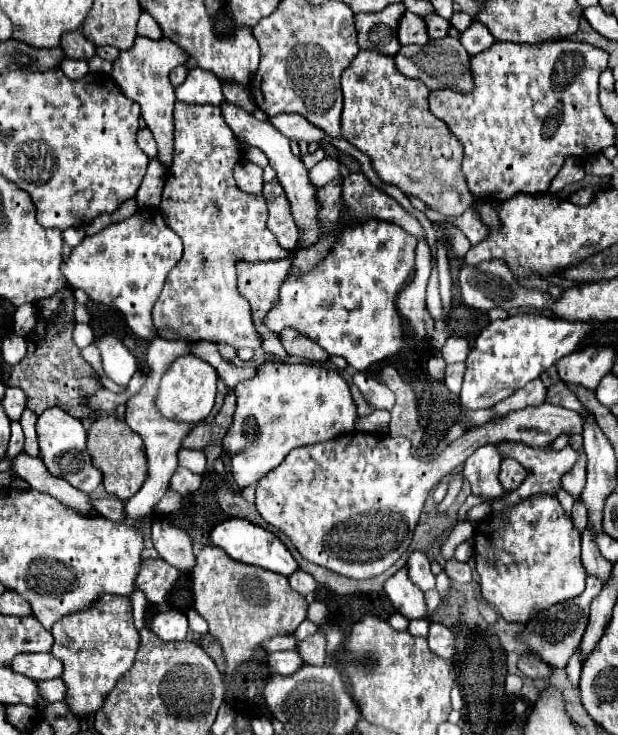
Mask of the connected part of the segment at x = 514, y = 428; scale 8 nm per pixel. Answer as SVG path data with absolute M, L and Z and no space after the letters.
M549 402L537 408L525 408L517 412L509 412L505 418L497 422L487 422L479 428L467 430L461 438L453 440L435 460L423 462L413 456L411 444L403 436L389 436L389 434L365 434L365 432L351 432L327 442L319 442L313 446L301 446L291 450L285 460L267 472L257 482L257 510L265 522L279 528L283 534L291 538L297 550L313 564L329 568L341 576L363 580L373 578L391 568L401 554L407 550L415 524L419 520L421 508L427 500L427 494L435 488L435 484L461 466L467 456L471 456L477 448L485 444L497 444L501 440L521 440L527 446L547 446L559 434L581 434L585 418L563 406L553 406Z

